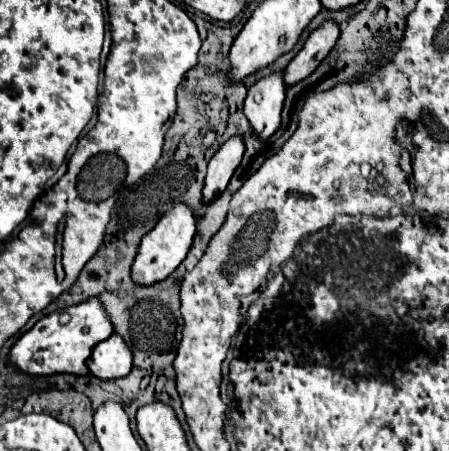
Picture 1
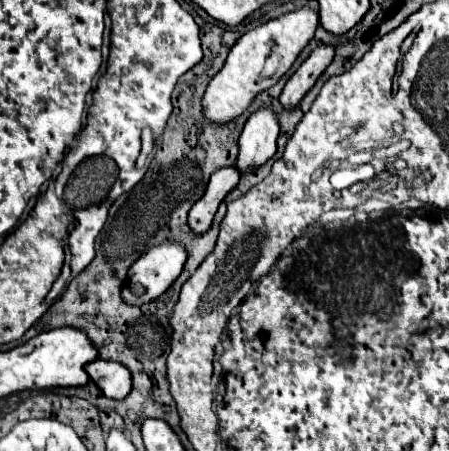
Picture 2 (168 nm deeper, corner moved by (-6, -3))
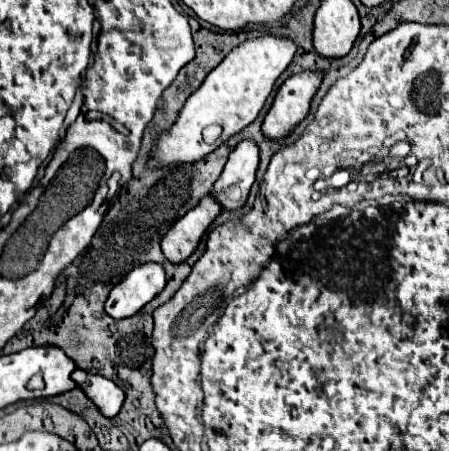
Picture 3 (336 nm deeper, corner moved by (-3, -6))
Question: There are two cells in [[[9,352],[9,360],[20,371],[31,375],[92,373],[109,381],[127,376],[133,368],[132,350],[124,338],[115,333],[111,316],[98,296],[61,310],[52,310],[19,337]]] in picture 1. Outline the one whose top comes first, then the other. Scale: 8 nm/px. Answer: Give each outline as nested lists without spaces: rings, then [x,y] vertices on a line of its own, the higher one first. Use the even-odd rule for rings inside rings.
[[[98,296],[87,298],[78,304],[72,304],[61,310],[52,310],[34,324],[31,330],[13,344],[9,360],[20,371],[31,375],[48,376],[51,374],[70,373],[88,375],[86,364],[92,355],[92,349],[99,342],[110,338],[115,333],[111,316]]]
[[[113,333],[99,342],[86,361],[89,373],[102,380],[117,380],[127,376],[133,368],[132,350],[122,336]]]

